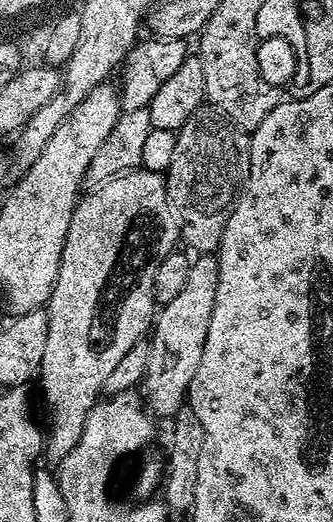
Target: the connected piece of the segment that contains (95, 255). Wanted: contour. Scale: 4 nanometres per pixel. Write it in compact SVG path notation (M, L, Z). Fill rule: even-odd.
M148 168L131 169L119 177L111 177L103 185L95 186L81 196L72 212L70 231L66 231L66 243L62 247L58 279L46 306L46 351L42 351L38 374L40 389L48 404L46 453L53 459L67 455L78 439L82 439L82 427L86 427L90 411L101 400L110 371L126 359L134 343L149 336L158 312L154 299L154 275L162 259L177 248L178 234L174 215L168 213L165 174Z

